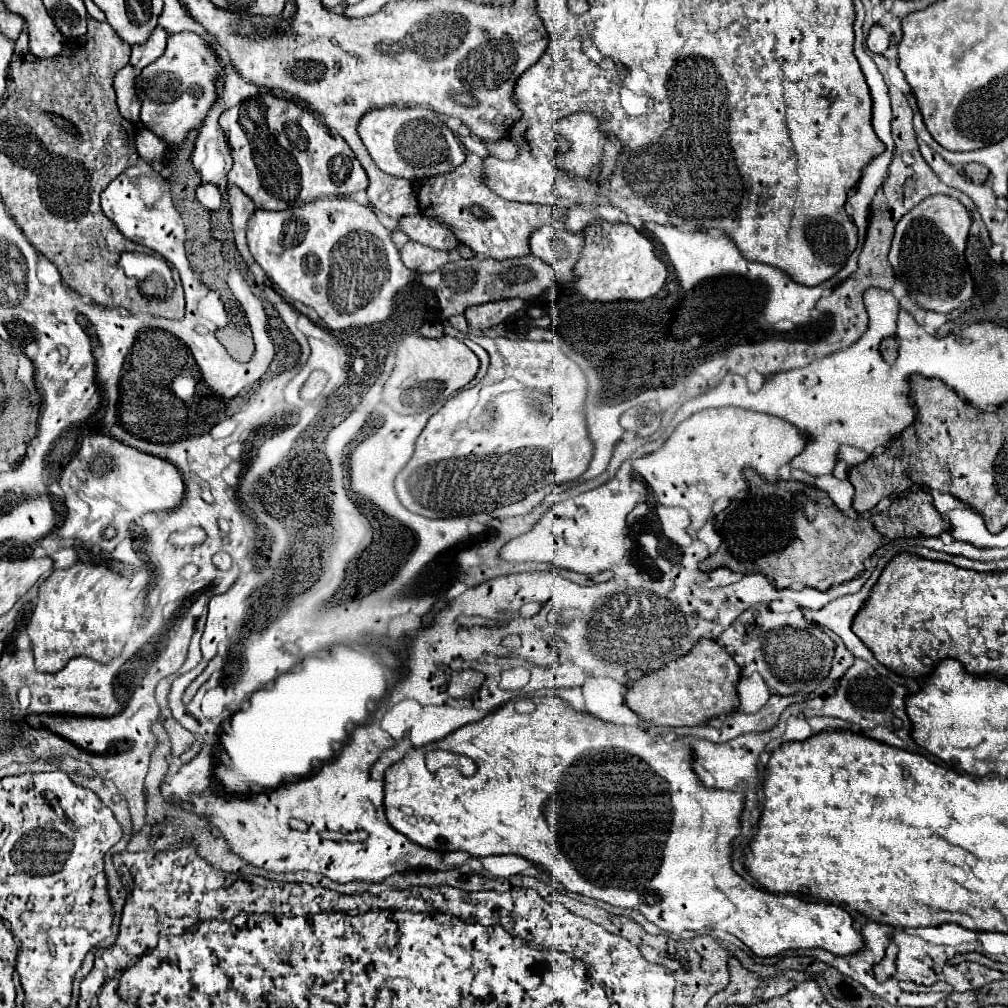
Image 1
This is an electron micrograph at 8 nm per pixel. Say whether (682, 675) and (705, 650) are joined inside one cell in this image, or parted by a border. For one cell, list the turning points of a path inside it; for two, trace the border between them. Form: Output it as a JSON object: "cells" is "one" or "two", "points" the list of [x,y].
{"cells":"one","points":[[695,662]]}

